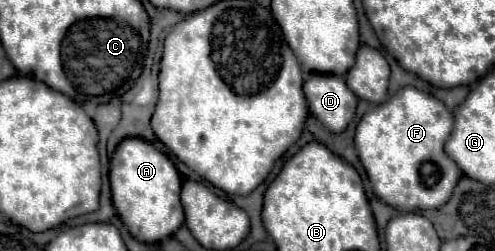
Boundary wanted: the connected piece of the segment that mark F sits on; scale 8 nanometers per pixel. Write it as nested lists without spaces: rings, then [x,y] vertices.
[[[405,86],[397,90],[387,102],[375,106],[371,112],[367,112],[355,130],[355,148],[359,154],[359,160],[371,180],[373,192],[389,206],[409,212],[409,210],[429,210],[429,208],[441,208],[449,198],[451,192],[461,178],[461,170],[457,164],[443,152],[443,144],[447,142],[453,128],[453,114],[445,108],[441,100],[435,96],[417,90],[413,86]]]

